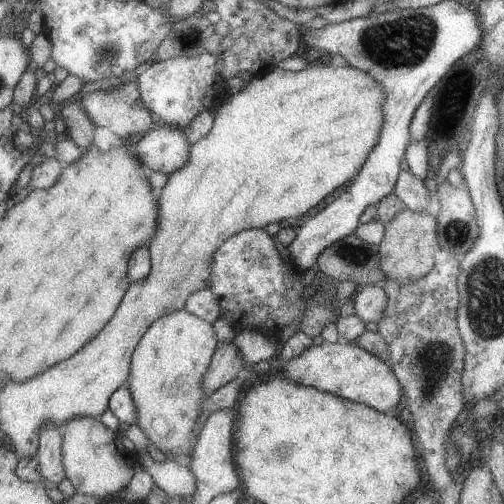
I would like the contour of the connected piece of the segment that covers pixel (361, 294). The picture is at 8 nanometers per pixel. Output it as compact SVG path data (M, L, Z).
M365 285L355 291L351 301L354 304L354 314L366 324L377 322L383 316L387 296L379 285Z

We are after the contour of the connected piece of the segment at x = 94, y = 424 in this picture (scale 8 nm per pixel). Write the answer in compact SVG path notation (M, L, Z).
M79 416L67 420L60 431L64 478L73 484L77 493L101 499L113 496L127 486L137 463L135 452L120 446L119 434L103 425L99 417Z

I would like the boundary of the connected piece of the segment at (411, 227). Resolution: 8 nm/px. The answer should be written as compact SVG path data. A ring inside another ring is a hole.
M405 207L384 225L383 240L378 244L379 268L385 280L402 285L419 280L433 266L433 254L439 250L435 217L428 212L413 212Z

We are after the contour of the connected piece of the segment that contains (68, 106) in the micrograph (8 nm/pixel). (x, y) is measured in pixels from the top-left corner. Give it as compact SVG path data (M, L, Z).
M76 97L66 101L61 109L61 120L65 125L65 137L70 139L75 146L83 151L92 146L95 124L87 118L87 112L83 112Z

